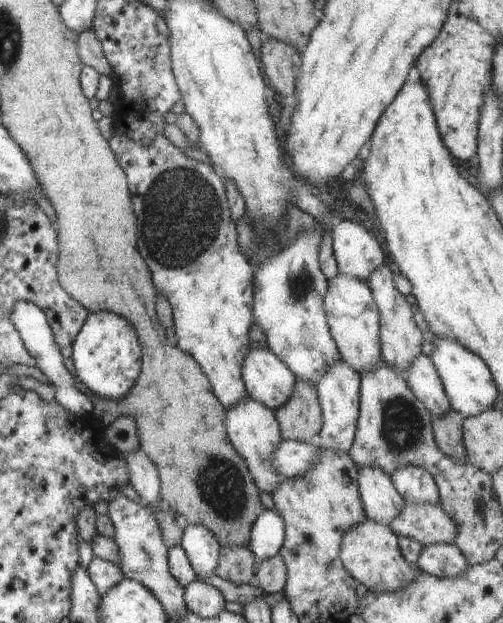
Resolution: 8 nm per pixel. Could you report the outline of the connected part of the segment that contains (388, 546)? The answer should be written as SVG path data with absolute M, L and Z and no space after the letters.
M367 518L343 534L340 560L349 575L368 590L397 591L411 583L418 573L403 559L398 537L389 526Z

